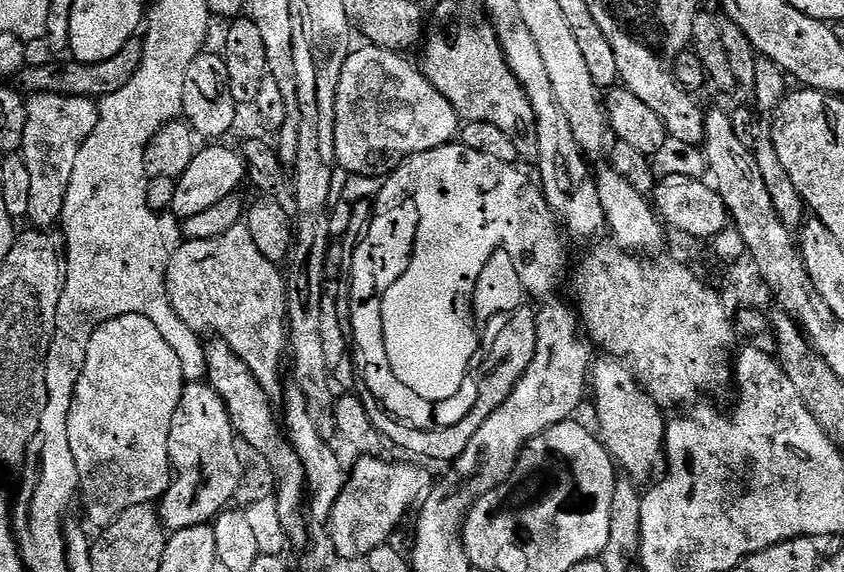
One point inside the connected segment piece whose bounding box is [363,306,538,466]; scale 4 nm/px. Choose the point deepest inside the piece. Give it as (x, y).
(509, 349)

